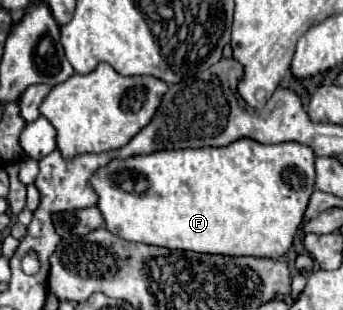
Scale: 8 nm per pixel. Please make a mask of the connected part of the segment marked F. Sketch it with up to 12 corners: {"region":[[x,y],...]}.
{"region":[[301,143],[171,149],[89,187],[127,241],[283,257]]}

